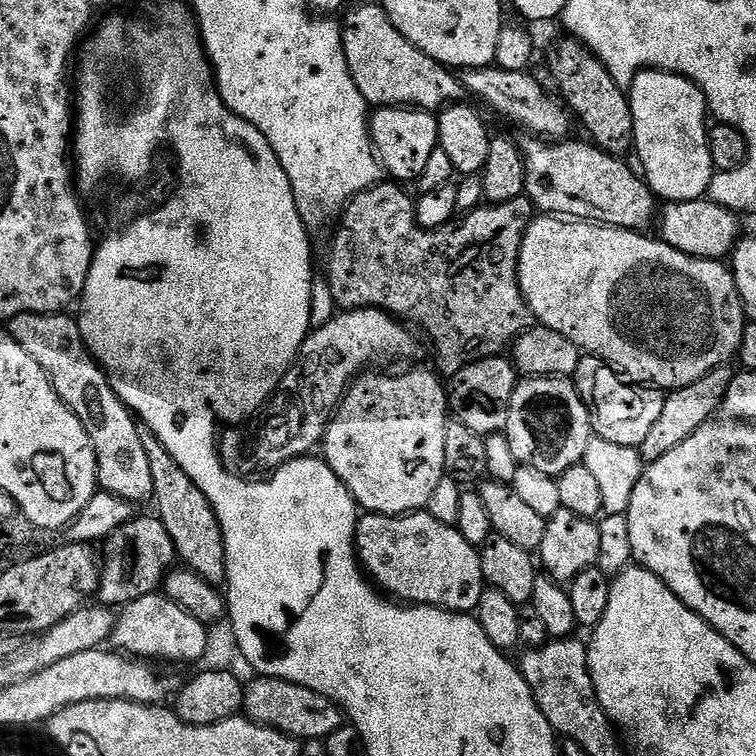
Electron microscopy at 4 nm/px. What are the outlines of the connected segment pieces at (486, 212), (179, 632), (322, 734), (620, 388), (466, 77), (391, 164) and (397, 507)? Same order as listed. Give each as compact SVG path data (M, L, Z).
M381 182L375 184L372 188L368 188L365 192L359 192L354 199L349 200L344 205L338 217L340 225L337 226L336 233L332 236L332 245L328 248L328 273L326 273L326 279L337 309L378 308L413 329L421 328L428 335L428 340L432 343L433 350L440 355L436 360L436 365L434 365L435 371L441 377L451 378L474 362L501 355L505 351L503 348L506 347L505 349L507 349L517 336L523 336L531 328L537 327L537 318L532 313L531 306L524 301L524 295L520 289L520 247L524 241L524 235L528 232L528 227L533 222L534 209L531 200L528 199L527 195L523 195L505 204L488 204L487 206L475 208L474 211L467 213L461 219L464 221L460 225L458 225L459 223L450 223L444 228L429 230L418 226L416 205L413 197L411 195L408 197L400 188L403 187L396 182Z
M155 591L119 609L110 640L121 653L133 658L181 666L203 658L208 648L208 632L206 625L198 622L194 614L186 614L182 606L170 602L168 596Z
M257 675L244 686L243 715L256 724L278 730L295 740L327 740L334 730L345 727L346 717L330 698L322 698L314 690L301 684L291 684L273 676Z
M581 355L576 367L574 383L586 410L592 416L593 433L606 442L618 442L618 446L639 449L640 444L646 442L646 434L650 434L654 422L658 422L659 416L662 415L665 393L661 389L655 386L637 386L635 383L629 382L617 369L598 356Z
M495 66L470 68L463 73L464 91L469 97L477 96L488 108L505 116L512 124L528 131L527 135L549 142L563 142L569 139L568 132L574 128L574 120L567 107L551 91L547 92L528 72L502 70Z
M378 108L371 113L370 131L372 133L372 146L380 158L383 171L388 172L393 181L415 182L426 170L426 161L430 154L438 147L438 122L436 116L424 112L420 108Z
M435 371L429 372L404 372L401 376L388 376L392 374L364 374L359 377L344 393L344 399L341 400L339 408L336 409L335 416L329 422L327 430L324 431L322 441L322 458L338 474L338 478L350 490L350 494L355 498L357 505L365 513L375 514L378 516L406 516L410 512L419 512L427 509L430 502L430 494L434 494L434 489L438 482L444 477L444 459L443 445L446 434L446 426L450 419L450 409L448 406L448 393L441 377Z

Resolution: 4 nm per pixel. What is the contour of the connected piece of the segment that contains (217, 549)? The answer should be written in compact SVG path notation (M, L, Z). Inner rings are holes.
M138 423L138 438L142 438L142 446L146 450L146 459L150 462L150 474L154 478L152 500L156 508L155 515L160 517L162 526L166 526L166 534L170 534L170 542L174 542L179 563L189 568L198 578L210 584L223 585L228 579L226 574L226 546L222 538L222 526L218 526L218 518L202 490L190 482L190 477L178 462L154 438L154 430Z

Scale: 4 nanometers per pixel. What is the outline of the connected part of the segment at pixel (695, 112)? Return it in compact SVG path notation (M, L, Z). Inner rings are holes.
M645 70L636 73L626 95L634 118L634 156L644 167L642 176L652 195L674 204L701 199L714 169L708 145L710 113L700 87L676 72Z

